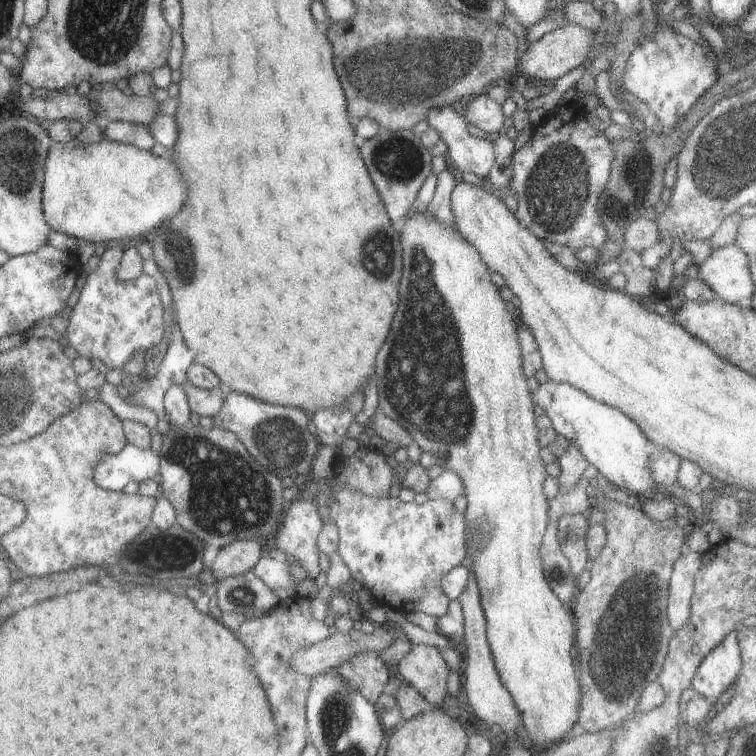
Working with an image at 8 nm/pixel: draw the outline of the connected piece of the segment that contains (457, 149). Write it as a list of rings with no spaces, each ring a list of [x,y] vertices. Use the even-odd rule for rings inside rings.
[[[451,105],[431,107],[424,116],[425,124],[433,129],[438,135],[440,140],[446,144],[446,151],[444,155],[447,155],[447,162],[451,161],[451,166],[459,168],[464,173],[465,178],[469,178],[473,181],[478,181],[484,178],[488,174],[488,170],[494,163],[494,150],[492,142],[487,139],[480,139],[473,137],[467,133],[465,129],[465,119],[463,115],[457,113]]]

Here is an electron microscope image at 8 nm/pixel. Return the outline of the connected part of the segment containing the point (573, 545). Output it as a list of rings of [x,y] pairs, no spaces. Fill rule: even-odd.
[[[587,513],[563,515],[558,518],[556,535],[563,556],[568,560],[570,575],[577,579],[584,570],[588,556],[584,536],[589,522]]]

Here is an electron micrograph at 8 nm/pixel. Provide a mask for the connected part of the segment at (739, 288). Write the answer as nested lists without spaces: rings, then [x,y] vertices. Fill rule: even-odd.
[[[733,242],[712,250],[697,265],[697,279],[703,281],[717,299],[726,303],[743,303],[755,292],[745,253]]]

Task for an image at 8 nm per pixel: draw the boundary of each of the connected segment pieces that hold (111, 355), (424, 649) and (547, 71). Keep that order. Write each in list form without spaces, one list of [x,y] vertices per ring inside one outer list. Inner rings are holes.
[[[115,244],[107,247],[100,255],[97,266],[85,278],[77,303],[72,307],[72,315],[66,320],[64,332],[68,346],[71,346],[78,356],[85,359],[97,358],[107,370],[122,369],[123,363],[133,352],[145,352],[162,339],[164,332],[164,322],[161,318],[164,315],[163,309],[161,309],[161,300],[153,278],[142,272],[137,278],[129,281],[116,279],[114,270],[123,251],[123,244]]]
[[[412,645],[397,662],[397,674],[410,684],[432,706],[441,707],[447,699],[445,680],[448,667],[432,645]]]
[[[565,22],[540,36],[527,45],[525,52],[516,61],[516,73],[533,80],[556,80],[569,70],[579,66],[585,59],[591,46],[593,34],[590,30]]]

